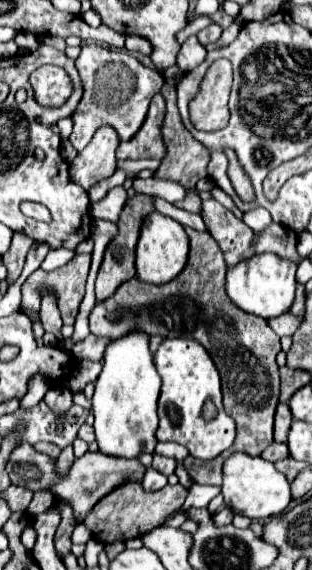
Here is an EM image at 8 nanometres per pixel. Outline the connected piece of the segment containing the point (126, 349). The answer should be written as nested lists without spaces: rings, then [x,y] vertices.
[[[136,332],[122,336],[118,340],[112,340],[108,344],[106,354],[104,354],[104,368],[102,374],[96,380],[96,390],[92,398],[92,412],[94,412],[94,430],[96,430],[96,442],[98,450],[108,456],[118,456],[118,458],[138,458],[140,454],[154,452],[156,448],[156,428],[158,428],[158,414],[156,414],[156,402],[160,394],[160,376],[156,372],[152,352],[148,348],[148,334]]]

